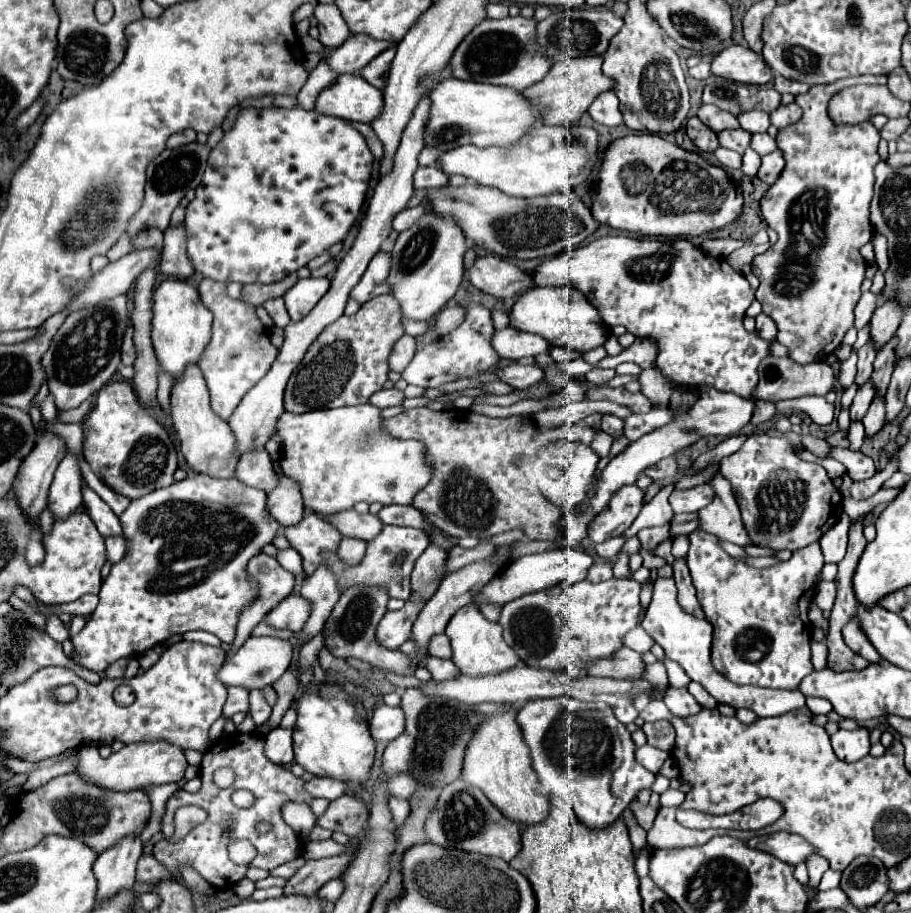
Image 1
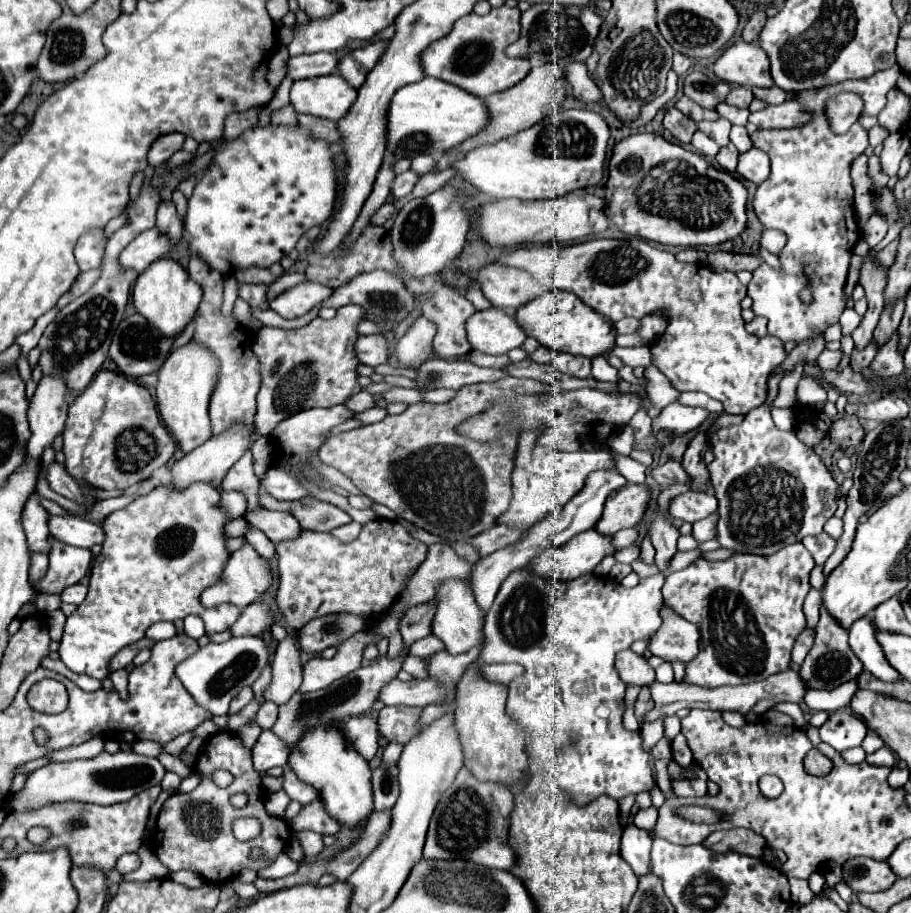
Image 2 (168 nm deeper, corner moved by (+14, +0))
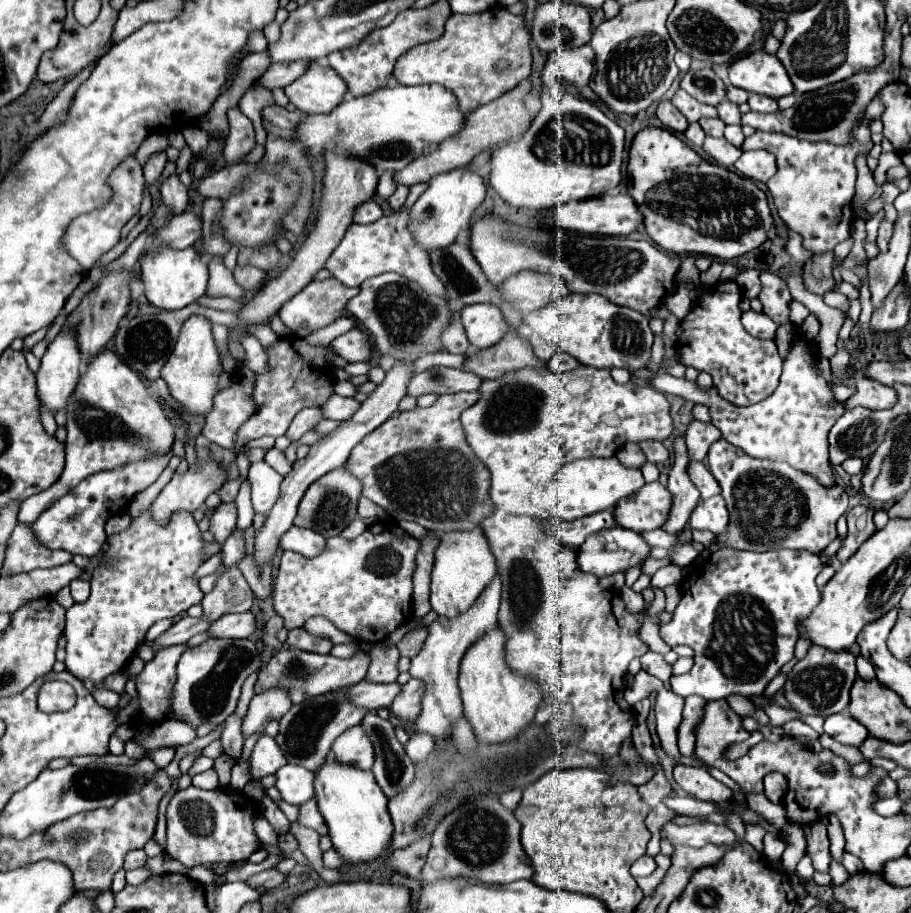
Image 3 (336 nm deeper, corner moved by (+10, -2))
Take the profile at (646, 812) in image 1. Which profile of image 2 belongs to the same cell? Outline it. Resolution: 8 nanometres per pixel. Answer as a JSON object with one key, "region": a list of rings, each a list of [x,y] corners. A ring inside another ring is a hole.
{"region":[[[628,824],[622,836],[622,846],[620,846],[620,854],[622,858],[630,864],[630,868],[634,870],[636,876],[644,876],[650,870],[650,848],[652,848],[652,840],[648,836],[646,830]]]}

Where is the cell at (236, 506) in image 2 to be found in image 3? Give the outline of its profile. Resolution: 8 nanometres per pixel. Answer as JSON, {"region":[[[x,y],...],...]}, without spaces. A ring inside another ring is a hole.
{"region":[[[222,502],[212,514],[210,520],[210,532],[214,534],[216,542],[224,542],[236,528],[236,504],[234,502]]]}

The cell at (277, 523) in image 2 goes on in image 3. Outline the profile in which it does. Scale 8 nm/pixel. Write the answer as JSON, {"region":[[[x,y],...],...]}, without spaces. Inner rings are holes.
{"region":[[[292,526],[280,538],[282,550],[292,550],[292,552],[298,552],[298,554],[308,556],[308,558],[318,556],[324,550],[324,544],[326,544],[326,540],[318,532],[310,532],[310,530],[296,528],[296,526]]]}

